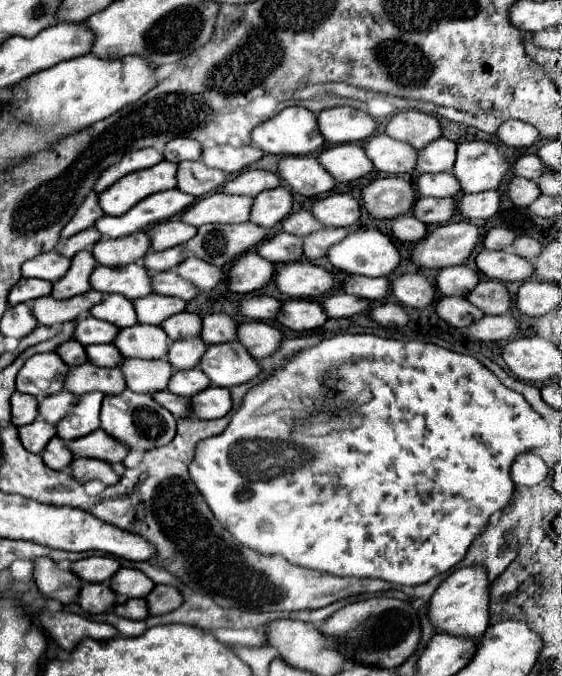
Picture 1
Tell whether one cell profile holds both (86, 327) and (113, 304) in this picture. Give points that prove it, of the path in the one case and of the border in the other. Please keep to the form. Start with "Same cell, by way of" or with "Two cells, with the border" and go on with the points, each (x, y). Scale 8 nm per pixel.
Two cells, with the border (89, 314), (95, 316), (95, 318), (106, 320), (108, 323), (116, 324), (120, 329)

